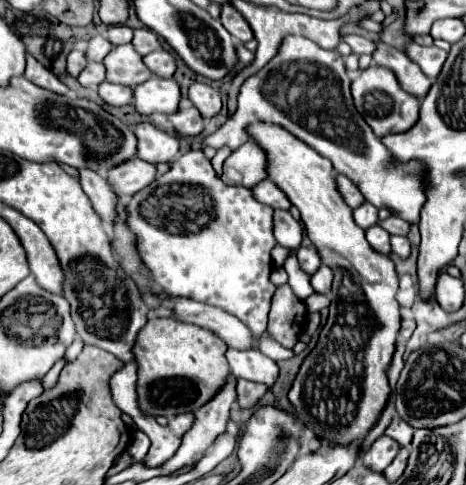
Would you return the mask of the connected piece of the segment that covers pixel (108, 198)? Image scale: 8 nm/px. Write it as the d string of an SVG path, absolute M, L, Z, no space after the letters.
M78 169L78 175L80 175L80 185L84 193L90 197L92 207L100 215L102 223L104 225L114 223L116 221L116 195L108 187L106 179L92 169Z

